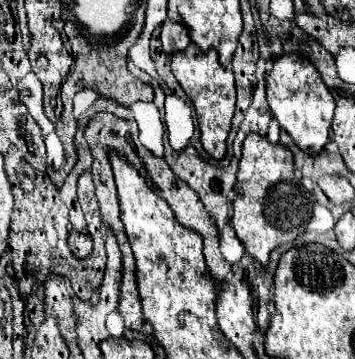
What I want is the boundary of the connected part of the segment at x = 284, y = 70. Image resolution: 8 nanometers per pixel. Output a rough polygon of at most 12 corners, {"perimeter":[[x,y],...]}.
{"perimeter":[[296,53],[266,75],[272,115],[308,155],[330,139],[334,97]]}

